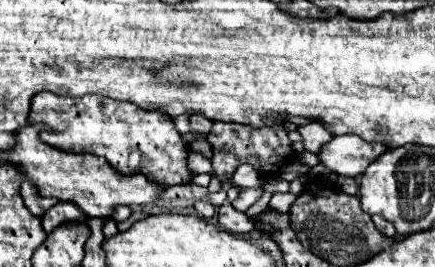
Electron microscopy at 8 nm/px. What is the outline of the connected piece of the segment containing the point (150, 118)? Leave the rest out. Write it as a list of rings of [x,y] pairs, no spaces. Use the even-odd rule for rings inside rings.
[[[41,92],[31,100],[29,124],[45,124],[53,132],[45,132],[43,140],[61,148],[63,152],[93,152],[95,156],[105,158],[119,174],[135,174],[141,172],[149,178],[149,182],[161,186],[177,186],[191,182],[191,170],[187,166],[189,146],[177,132],[173,120],[159,110],[143,110],[133,102],[121,102],[105,96],[57,96],[53,92]]]

